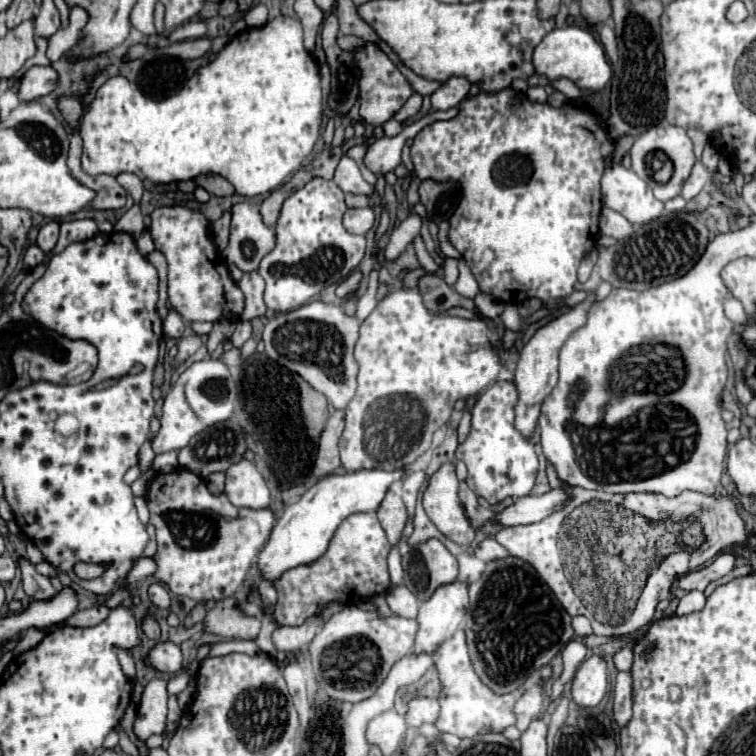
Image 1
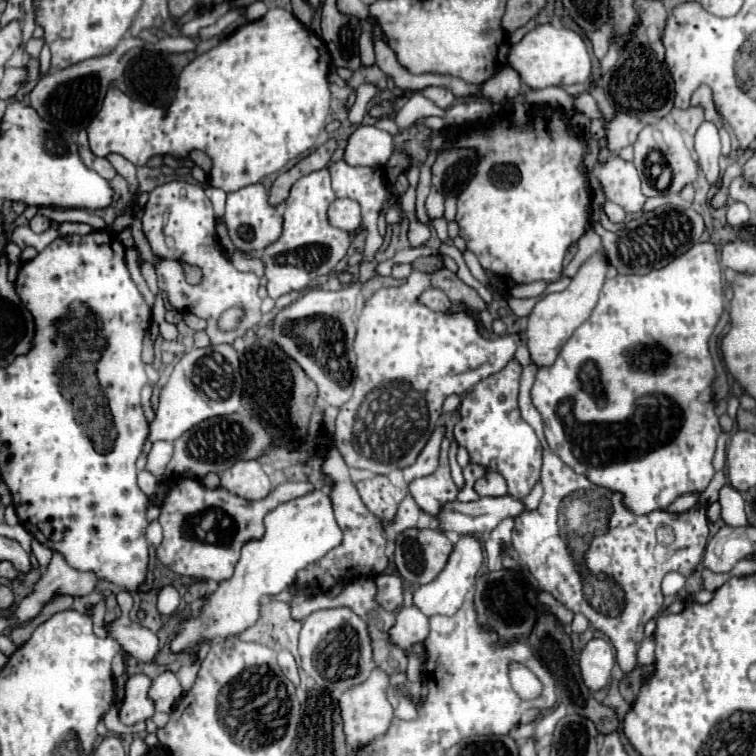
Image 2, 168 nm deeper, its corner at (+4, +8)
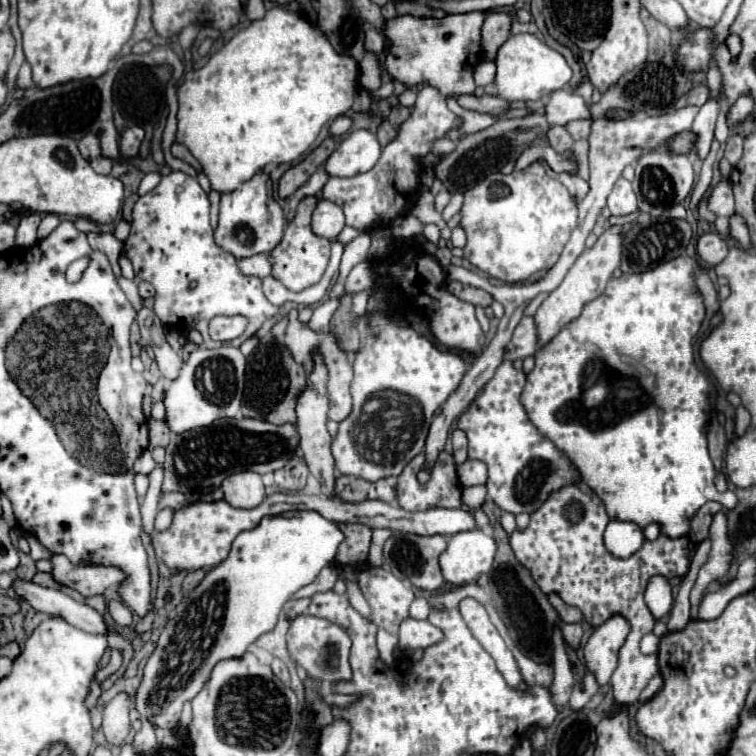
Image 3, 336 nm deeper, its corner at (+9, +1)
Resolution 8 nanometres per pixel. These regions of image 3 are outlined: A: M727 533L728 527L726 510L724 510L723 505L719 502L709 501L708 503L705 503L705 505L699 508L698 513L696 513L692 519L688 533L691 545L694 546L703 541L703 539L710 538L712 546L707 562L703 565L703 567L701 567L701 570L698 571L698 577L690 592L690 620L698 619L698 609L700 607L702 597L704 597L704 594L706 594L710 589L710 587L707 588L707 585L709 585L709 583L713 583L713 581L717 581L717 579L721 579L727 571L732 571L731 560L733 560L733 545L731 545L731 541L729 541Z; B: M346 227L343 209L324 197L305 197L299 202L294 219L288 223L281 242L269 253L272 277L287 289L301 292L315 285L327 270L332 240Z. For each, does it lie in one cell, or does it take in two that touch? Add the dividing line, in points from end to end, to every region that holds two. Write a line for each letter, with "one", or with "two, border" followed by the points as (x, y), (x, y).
A: two, border (723, 509), (721, 508), (712, 517), (708, 537)
B: two, border (318, 198), (312, 210), (310, 226), (316, 234), (331, 240)

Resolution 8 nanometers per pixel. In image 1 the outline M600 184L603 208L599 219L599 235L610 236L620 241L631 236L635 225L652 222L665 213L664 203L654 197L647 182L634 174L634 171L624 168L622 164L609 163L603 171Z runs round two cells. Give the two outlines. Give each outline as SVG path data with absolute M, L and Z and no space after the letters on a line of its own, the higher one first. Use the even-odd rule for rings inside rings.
M609 163L601 178L603 207L616 210L632 225L643 225L663 215L664 203L654 197L647 182L624 168Z
M603 207L599 219L599 235L610 236L617 241L631 236L634 225L628 222L622 214Z

